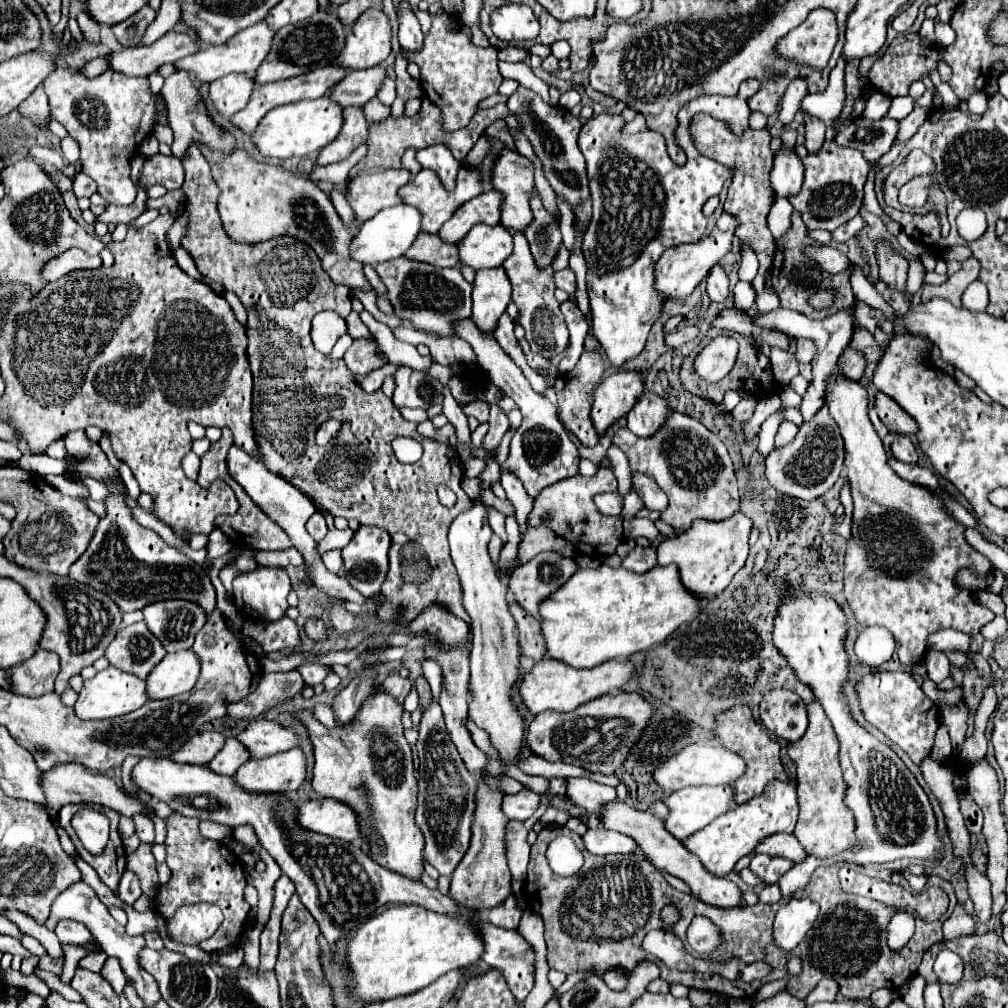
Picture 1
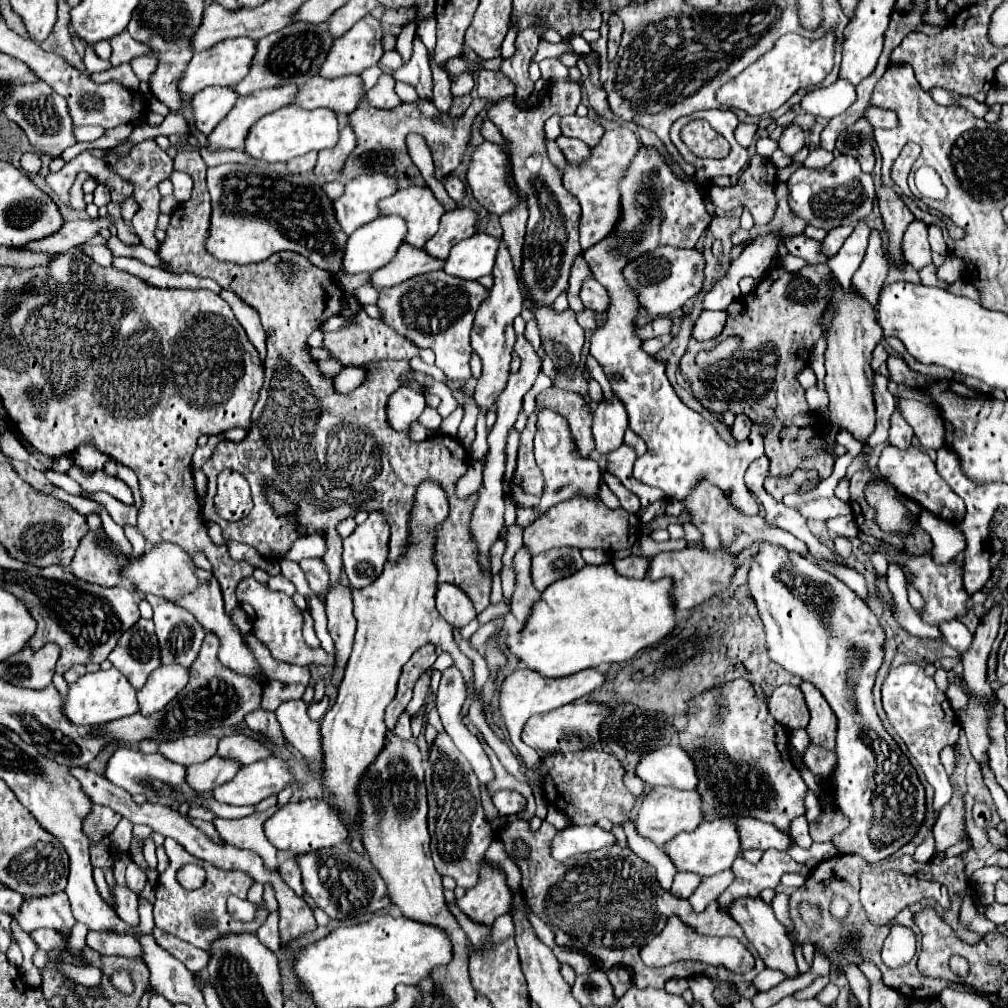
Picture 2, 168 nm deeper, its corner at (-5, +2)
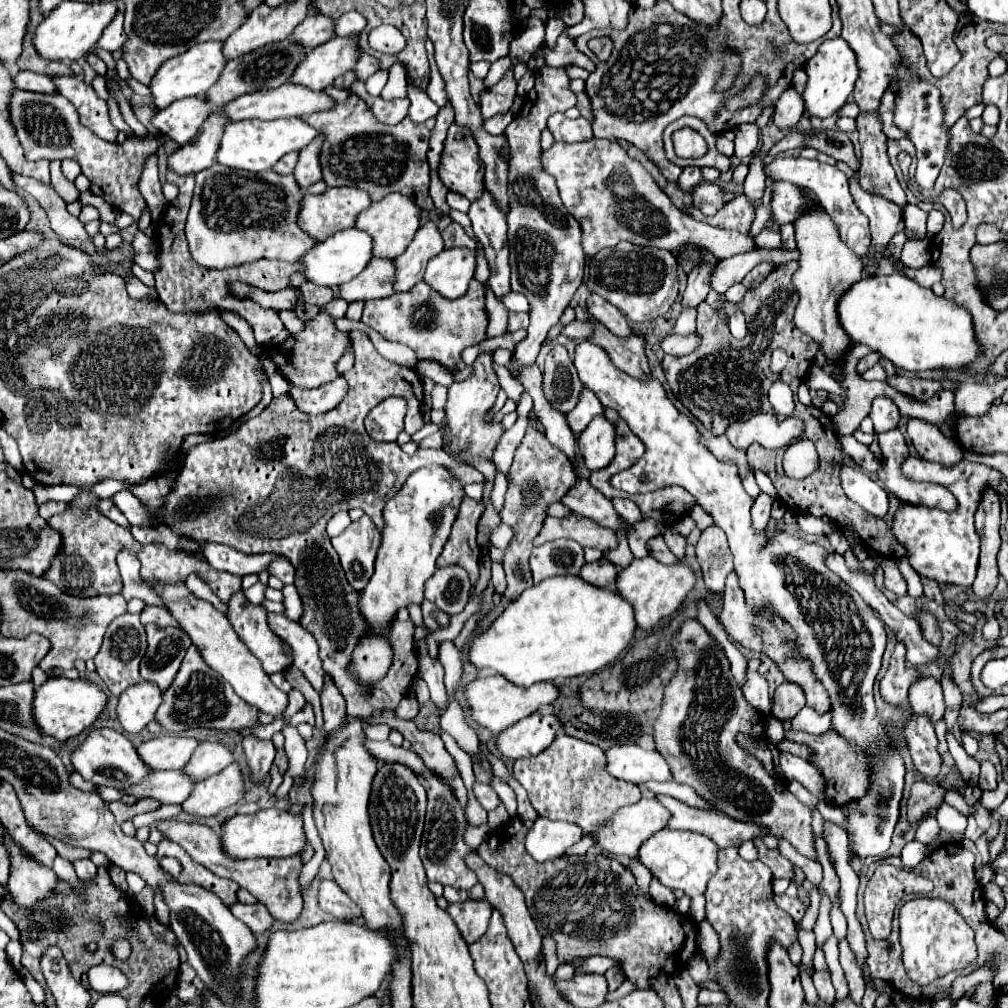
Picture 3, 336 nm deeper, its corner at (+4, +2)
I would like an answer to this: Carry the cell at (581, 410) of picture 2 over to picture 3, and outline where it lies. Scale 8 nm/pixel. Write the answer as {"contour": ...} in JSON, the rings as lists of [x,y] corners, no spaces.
{"contour":[[[527,429],[521,445],[515,451],[515,459],[509,471],[509,489],[505,495],[505,505],[501,509],[501,519],[505,525],[513,529],[513,539],[505,551],[503,569],[507,573],[507,599],[515,599],[523,589],[533,585],[531,569],[529,569],[529,555],[533,549],[533,539],[539,535],[543,521],[547,517],[547,507],[551,503],[557,503],[565,497],[565,493],[575,485],[577,477],[571,469],[569,459],[553,447],[541,433],[535,433],[535,429]]]}

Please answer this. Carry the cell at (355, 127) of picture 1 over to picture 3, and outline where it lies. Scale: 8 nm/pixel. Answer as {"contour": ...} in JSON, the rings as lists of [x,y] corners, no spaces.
{"contour":[[[323,137],[311,141],[311,145],[299,151],[299,161],[295,165],[293,177],[301,189],[307,189],[309,185],[321,179],[321,169],[319,169],[319,145],[321,143],[323,143]]]}

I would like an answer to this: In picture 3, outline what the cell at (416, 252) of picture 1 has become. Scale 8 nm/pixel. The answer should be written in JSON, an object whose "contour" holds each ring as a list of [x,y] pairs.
{"contour":[[[373,257],[357,277],[339,287],[339,297],[347,303],[389,297],[393,293],[391,277],[395,277],[395,269],[391,269],[391,265],[393,261]]]}

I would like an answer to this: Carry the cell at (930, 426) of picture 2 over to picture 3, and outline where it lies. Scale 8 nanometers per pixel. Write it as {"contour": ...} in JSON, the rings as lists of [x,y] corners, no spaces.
{"contour":[[[909,419],[907,433],[911,437],[915,451],[925,461],[935,461],[943,467],[953,467],[963,459],[963,449],[955,441],[947,439],[939,427],[927,421]]]}

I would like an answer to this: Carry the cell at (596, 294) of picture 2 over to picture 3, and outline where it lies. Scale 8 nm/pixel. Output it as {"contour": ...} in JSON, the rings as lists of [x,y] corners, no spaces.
{"contour":[[[589,295],[587,299],[587,311],[601,321],[603,325],[607,325],[607,329],[611,329],[611,333],[615,333],[621,339],[627,339],[633,335],[627,319],[621,315],[619,309],[615,309],[611,303],[603,301],[603,297],[599,295]]]}

